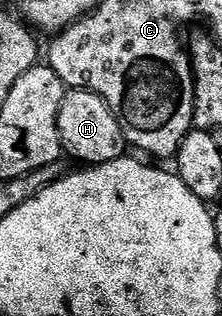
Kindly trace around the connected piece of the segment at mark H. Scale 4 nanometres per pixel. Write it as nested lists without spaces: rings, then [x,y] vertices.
[[[86,88],[68,91],[57,114],[57,130],[63,143],[63,151],[69,157],[80,160],[80,165],[94,166],[120,160],[129,145],[113,110],[95,92]]]

